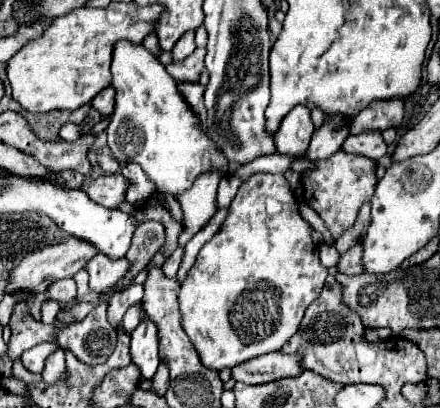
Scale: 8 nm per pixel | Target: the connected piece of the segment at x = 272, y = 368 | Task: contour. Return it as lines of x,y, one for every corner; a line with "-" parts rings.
274,351
232,367
232,379
246,385
260,385
282,377
294,377
300,371
302,367
300,367
298,355
286,355
286,353

